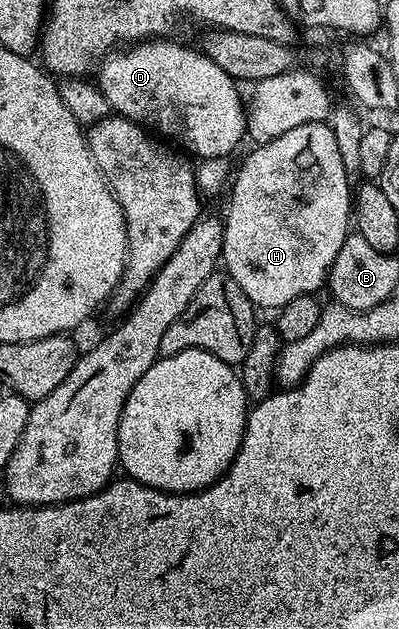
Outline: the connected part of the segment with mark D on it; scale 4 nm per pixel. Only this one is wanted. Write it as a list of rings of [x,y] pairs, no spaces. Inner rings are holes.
[[[146,40],[128,48],[114,49],[101,59],[95,85],[103,92],[114,115],[129,118],[158,135],[166,134],[161,135],[166,139],[174,138],[178,147],[186,146],[181,148],[190,155],[197,154],[198,159],[228,159],[229,153],[240,144],[241,137],[244,139],[247,134],[247,106],[241,103],[238,83],[200,49],[192,50],[189,46],[169,41],[173,40]]]

